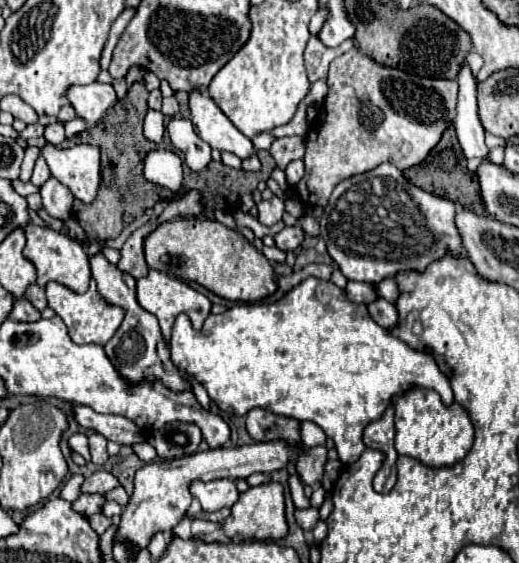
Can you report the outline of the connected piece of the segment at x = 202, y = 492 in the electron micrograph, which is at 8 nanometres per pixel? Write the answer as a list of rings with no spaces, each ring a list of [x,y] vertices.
[[[227,478],[211,480],[211,482],[193,480],[189,484],[189,492],[193,498],[197,498],[201,502],[201,508],[207,512],[215,512],[223,506],[233,506],[239,498],[235,482],[227,480]]]

